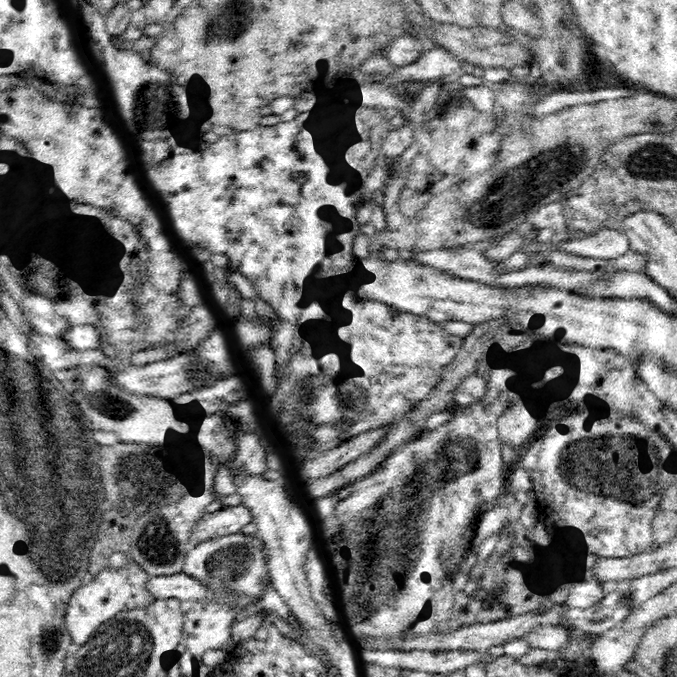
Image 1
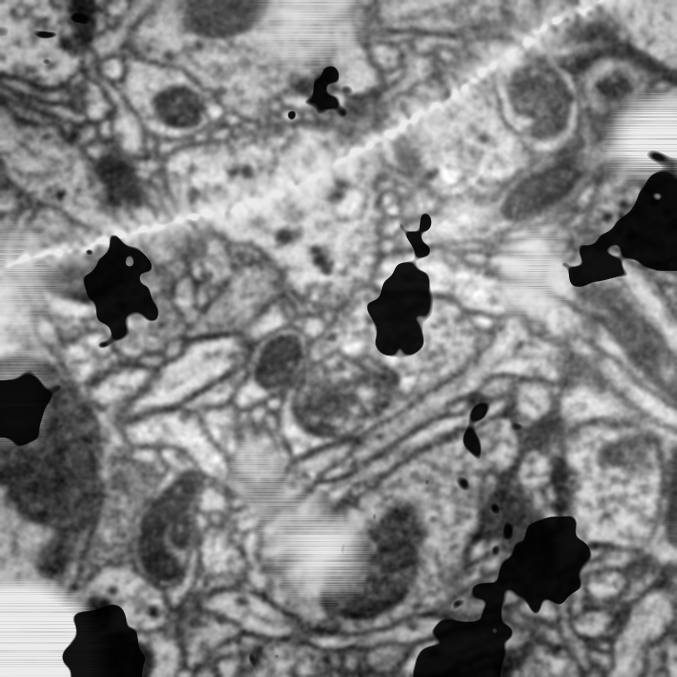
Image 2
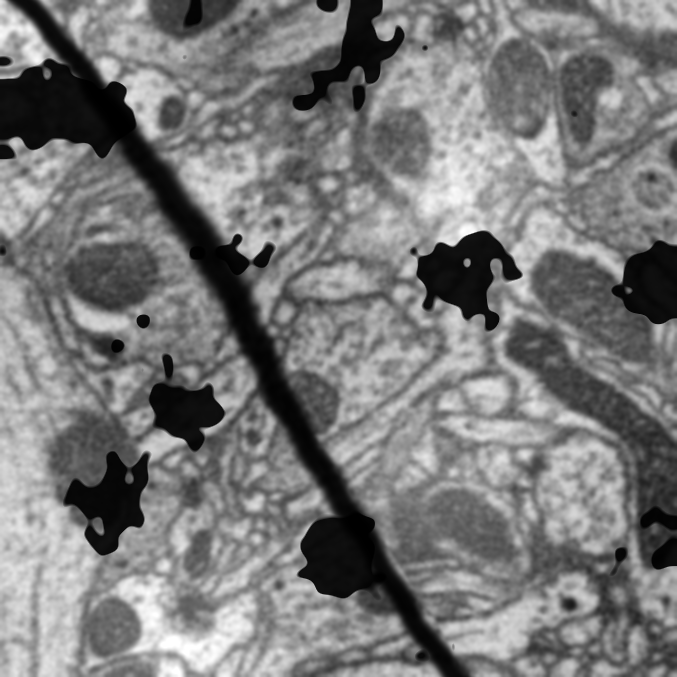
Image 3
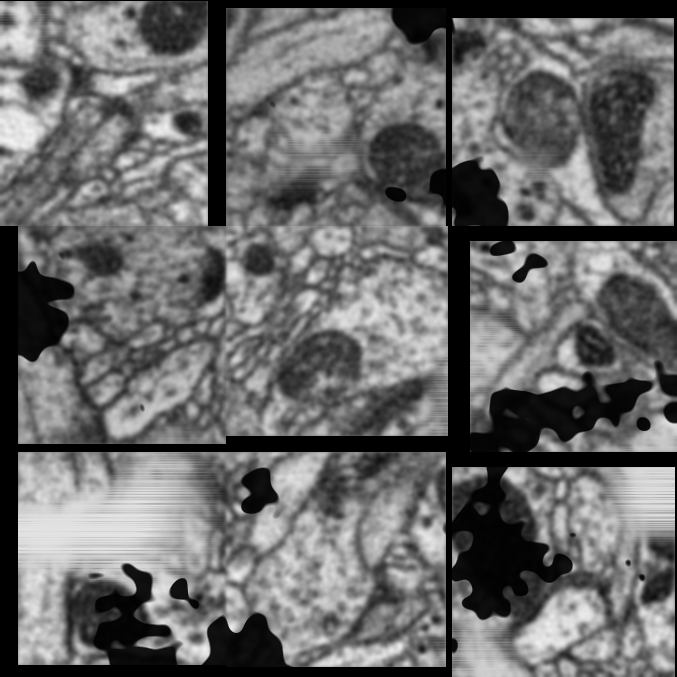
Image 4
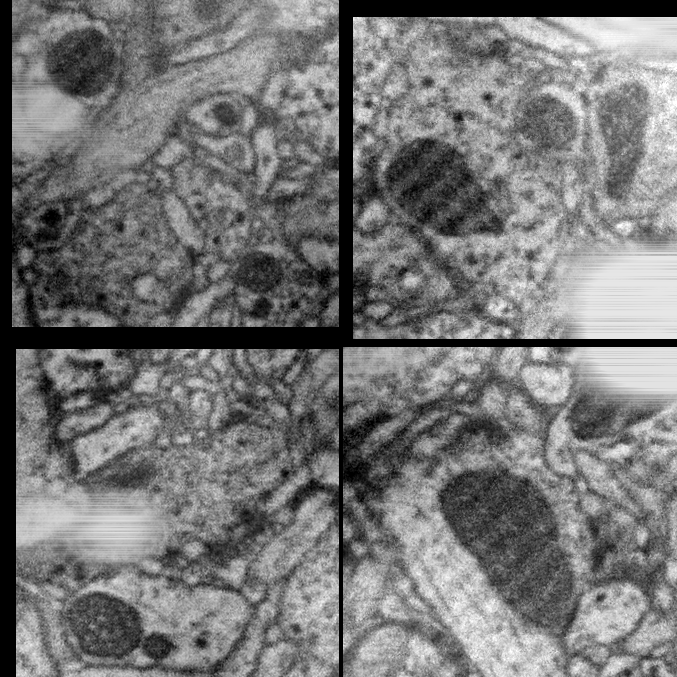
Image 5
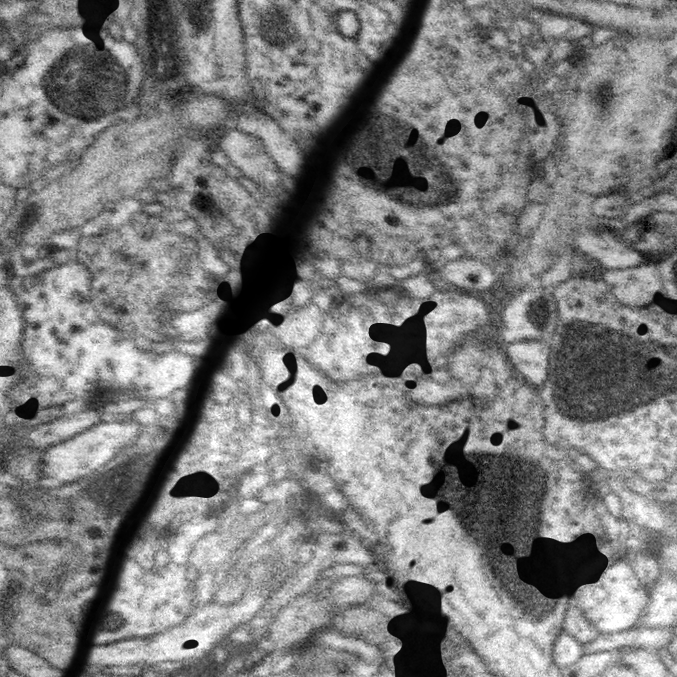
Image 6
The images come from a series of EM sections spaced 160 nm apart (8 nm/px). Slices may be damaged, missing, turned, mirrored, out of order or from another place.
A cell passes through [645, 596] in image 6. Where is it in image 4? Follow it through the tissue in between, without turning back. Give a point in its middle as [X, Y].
[572, 614]

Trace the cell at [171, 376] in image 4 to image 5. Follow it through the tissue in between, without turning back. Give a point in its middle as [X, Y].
[92, 451]

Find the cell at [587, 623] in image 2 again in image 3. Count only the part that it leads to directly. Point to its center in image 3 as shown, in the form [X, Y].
[580, 633]

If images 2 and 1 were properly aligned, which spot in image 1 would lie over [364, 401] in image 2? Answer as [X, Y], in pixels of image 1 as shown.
[345, 417]

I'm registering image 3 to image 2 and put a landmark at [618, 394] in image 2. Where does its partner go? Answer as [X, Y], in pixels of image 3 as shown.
[591, 384]

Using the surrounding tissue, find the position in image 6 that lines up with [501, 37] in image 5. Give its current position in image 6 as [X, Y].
[472, 13]

